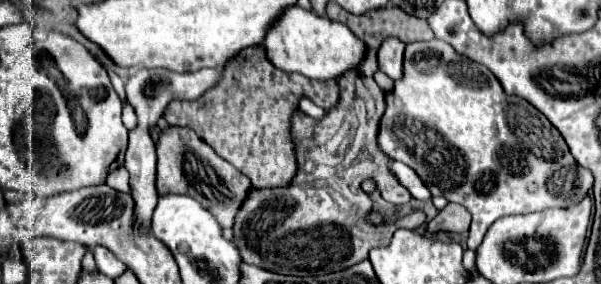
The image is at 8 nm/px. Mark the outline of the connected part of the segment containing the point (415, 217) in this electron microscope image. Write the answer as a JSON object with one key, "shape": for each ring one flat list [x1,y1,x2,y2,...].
{"shape":[[413,211,411,215,401,217,401,227,405,227,405,229,415,229,415,227,419,227,419,225,423,225,423,223,425,223,423,211]]}

